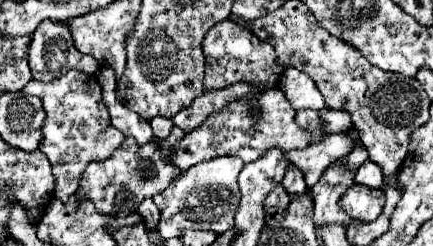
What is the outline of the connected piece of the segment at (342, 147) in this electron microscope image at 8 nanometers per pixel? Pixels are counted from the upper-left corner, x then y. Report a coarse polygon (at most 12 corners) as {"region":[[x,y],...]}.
{"region":[[347,132],[323,136],[319,144],[285,152],[315,186],[327,166],[351,152]]}

